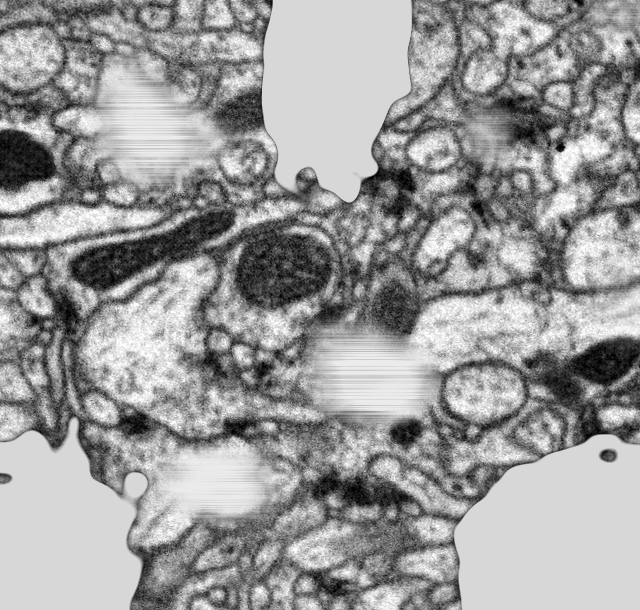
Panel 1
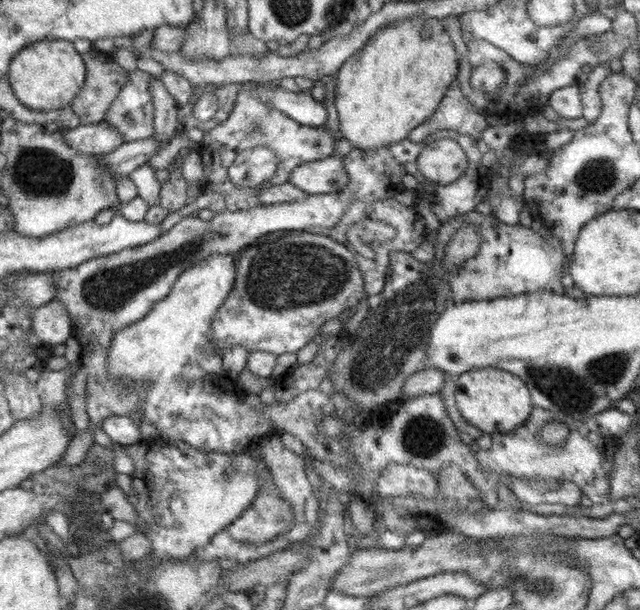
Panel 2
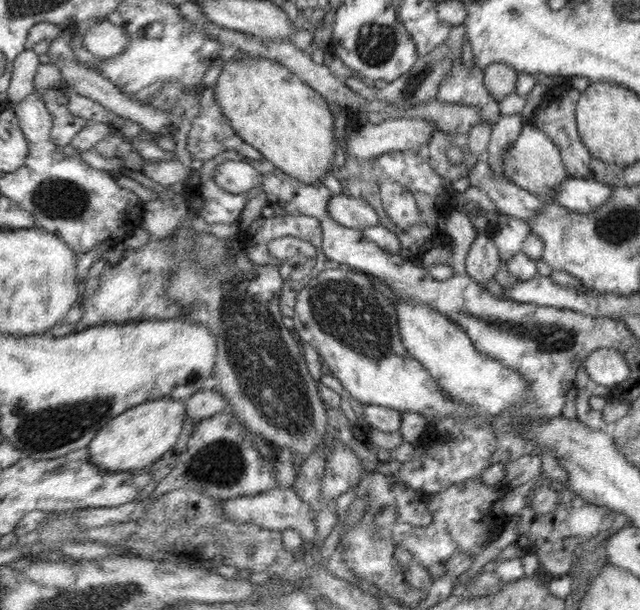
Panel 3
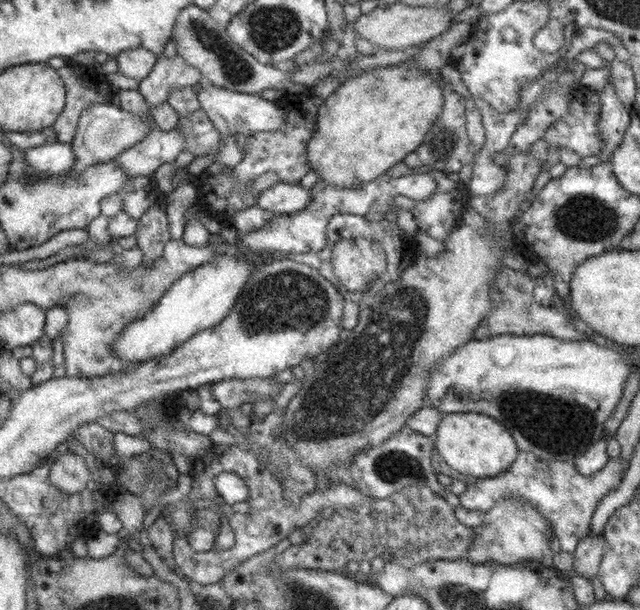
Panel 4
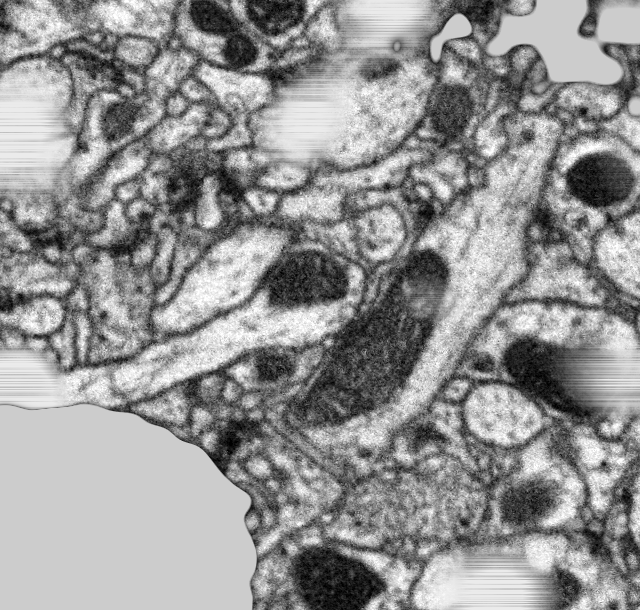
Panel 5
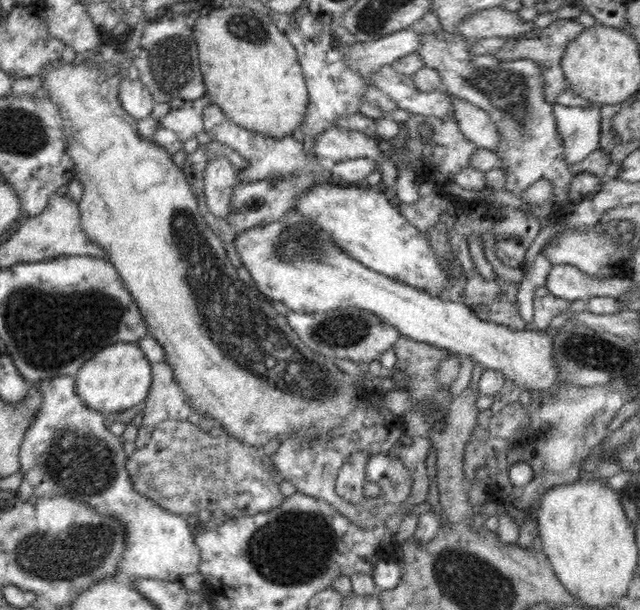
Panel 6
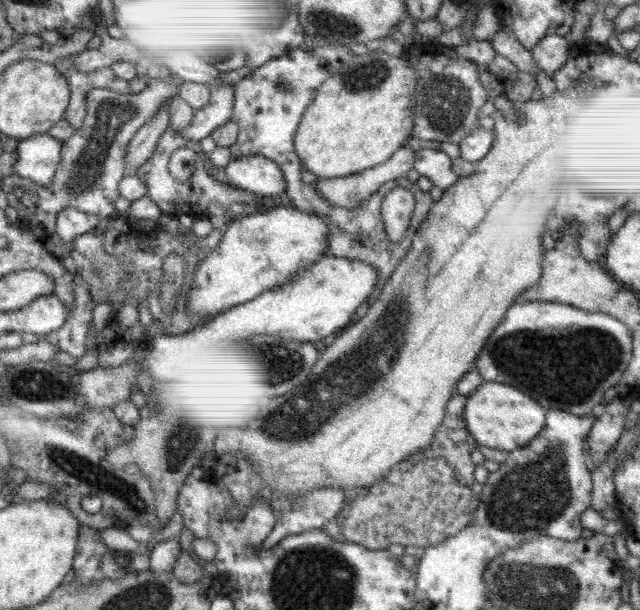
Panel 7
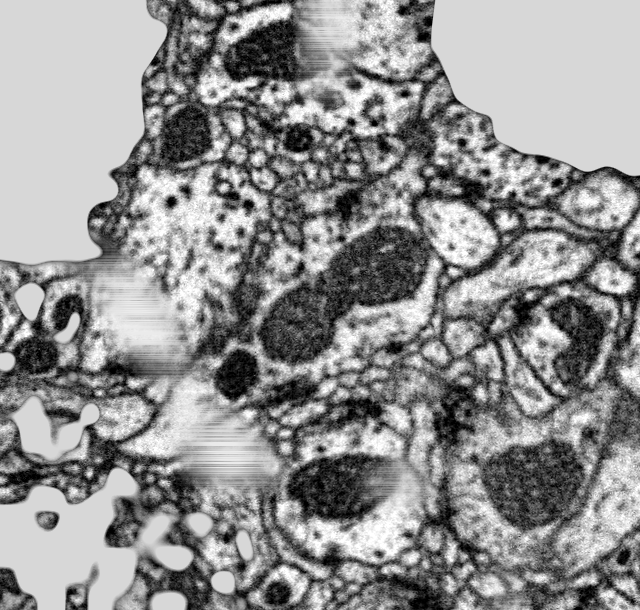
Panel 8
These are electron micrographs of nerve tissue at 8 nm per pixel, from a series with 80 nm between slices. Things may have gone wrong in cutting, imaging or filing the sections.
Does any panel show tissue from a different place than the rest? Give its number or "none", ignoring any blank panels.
8

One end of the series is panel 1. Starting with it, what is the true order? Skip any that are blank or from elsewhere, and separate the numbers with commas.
1, 2, 3, 4, 5, 6, 7

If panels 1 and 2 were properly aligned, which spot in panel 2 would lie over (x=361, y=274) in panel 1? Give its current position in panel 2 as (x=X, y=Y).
(x=379, y=282)

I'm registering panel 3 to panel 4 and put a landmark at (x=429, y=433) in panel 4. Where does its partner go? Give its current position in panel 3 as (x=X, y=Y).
(x=189, y=418)

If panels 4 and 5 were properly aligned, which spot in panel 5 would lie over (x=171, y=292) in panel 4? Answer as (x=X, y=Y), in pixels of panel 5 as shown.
(x=189, y=276)

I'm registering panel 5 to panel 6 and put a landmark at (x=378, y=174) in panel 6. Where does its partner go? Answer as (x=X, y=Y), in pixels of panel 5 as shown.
(x=232, y=205)

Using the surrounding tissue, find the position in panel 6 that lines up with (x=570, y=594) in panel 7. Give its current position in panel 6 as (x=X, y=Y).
(x=23, y=558)

